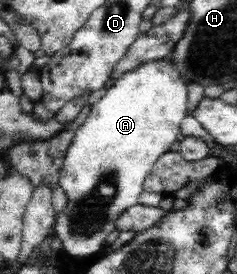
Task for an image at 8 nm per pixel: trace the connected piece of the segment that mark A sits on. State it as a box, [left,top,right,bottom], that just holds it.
[52,54,188,258]

